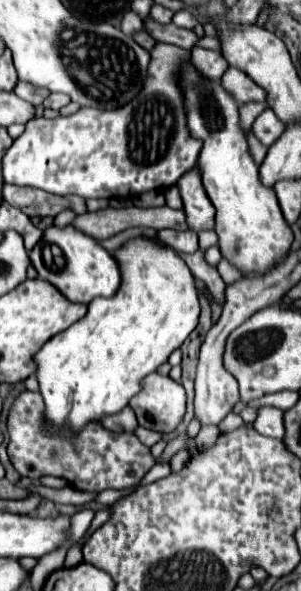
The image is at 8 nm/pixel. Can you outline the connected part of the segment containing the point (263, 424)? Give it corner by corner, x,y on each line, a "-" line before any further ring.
260,407
258,417
254,421
254,429
272,439
284,439
284,425
282,425
282,411
274,407

